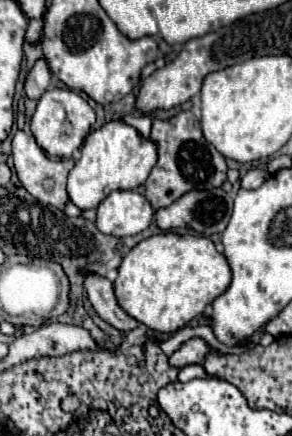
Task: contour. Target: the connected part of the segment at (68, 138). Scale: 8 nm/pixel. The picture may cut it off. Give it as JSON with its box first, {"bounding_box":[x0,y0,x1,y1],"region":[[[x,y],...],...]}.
{"bounding_box":[30,89,96,157],"region":[[[48,89],[32,115],[30,129],[36,139],[36,143],[52,157],[72,157],[76,149],[82,145],[84,137],[90,133],[92,123],[96,121],[96,115],[92,107],[72,89]]]}

